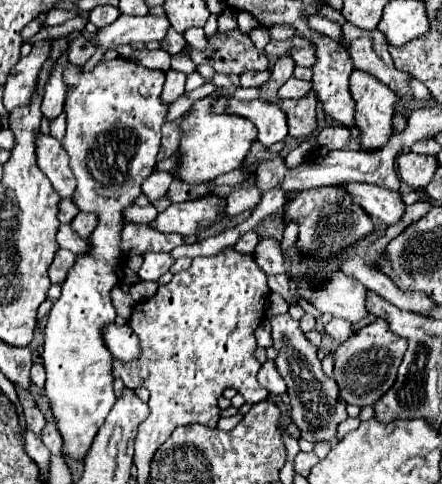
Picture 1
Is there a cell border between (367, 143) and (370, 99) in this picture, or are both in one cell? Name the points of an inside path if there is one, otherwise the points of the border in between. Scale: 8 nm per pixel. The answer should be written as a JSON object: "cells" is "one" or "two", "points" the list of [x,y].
{"cells":"one","points":[[370,137]]}

